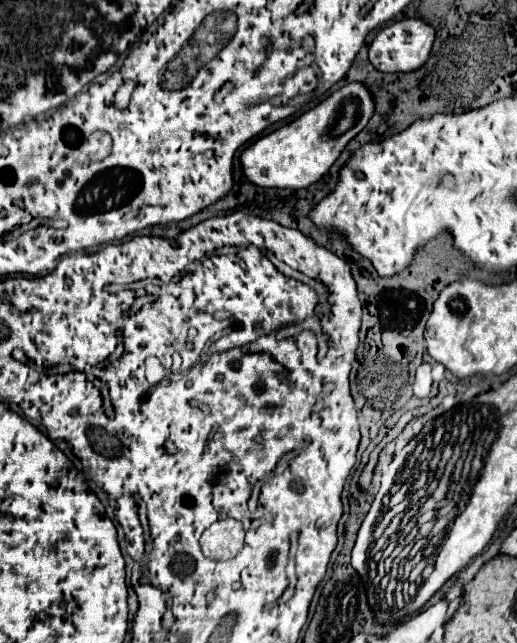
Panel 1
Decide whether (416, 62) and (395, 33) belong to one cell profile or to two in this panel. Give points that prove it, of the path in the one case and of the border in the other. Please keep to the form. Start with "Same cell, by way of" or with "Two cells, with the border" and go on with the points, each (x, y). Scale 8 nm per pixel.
Same cell, by way of (397, 42), (397, 32)

